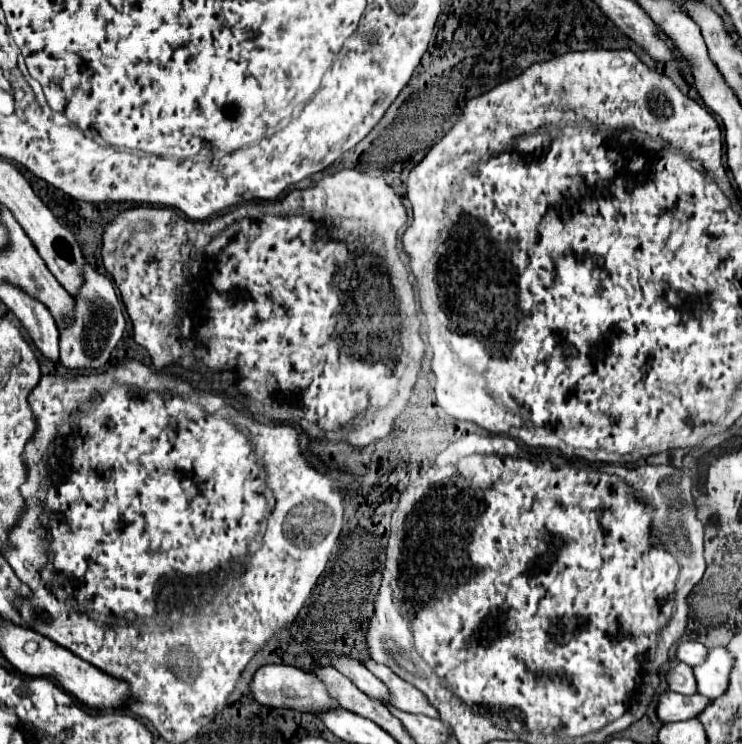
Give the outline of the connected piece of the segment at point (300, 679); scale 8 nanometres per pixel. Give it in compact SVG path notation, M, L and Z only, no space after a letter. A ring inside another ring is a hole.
M284 664L262 666L254 674L250 690L260 704L272 706L272 708L290 708L290 710L300 710L300 712L326 712L330 708L338 708L338 700L326 694L326 686L322 686L320 678L308 672L302 672L300 668L294 668L294 666L284 666Z

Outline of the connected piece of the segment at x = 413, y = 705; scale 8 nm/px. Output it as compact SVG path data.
M368 660L366 668L388 686L388 690L392 694L392 704L396 708L410 712L410 714L424 714L430 718L438 718L438 710L434 710L434 706L430 706L430 702L426 702L426 696L420 690L414 690L414 686L410 686L402 678L398 678L388 666Z

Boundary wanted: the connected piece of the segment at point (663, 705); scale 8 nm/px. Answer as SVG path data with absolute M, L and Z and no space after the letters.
M664 692L658 696L656 714L662 722L678 722L678 720L690 720L696 718L710 700L694 694L694 696L682 696L676 692Z

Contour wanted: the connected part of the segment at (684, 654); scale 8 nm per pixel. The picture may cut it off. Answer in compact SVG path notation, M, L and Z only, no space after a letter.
M682 640L682 642L678 642L678 648L676 648L678 660L688 666L696 666L698 662L704 662L706 652L708 652L706 646L700 642L694 642L694 640Z

